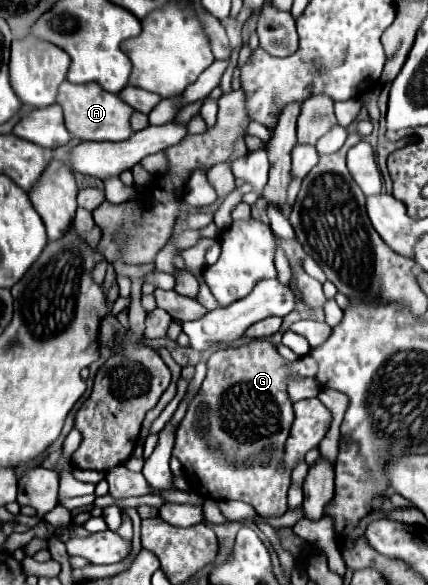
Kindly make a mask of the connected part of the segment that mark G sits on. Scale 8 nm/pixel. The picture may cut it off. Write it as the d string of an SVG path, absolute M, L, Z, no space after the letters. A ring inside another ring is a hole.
M251 340L249 344L237 348L217 350L207 364L207 376L199 388L199 392L189 402L187 414L181 420L177 434L173 456L183 464L185 480L191 490L201 494L203 498L217 500L243 500L251 504L259 516L283 516L287 512L287 488L291 484L291 474L283 466L285 440L289 436L293 424L293 402L287 394L287 384L291 378L315 378L317 362L311 354L297 358L295 362L285 362L277 348L269 340ZM243 474L259 476L259 484L255 480L247 484Z

